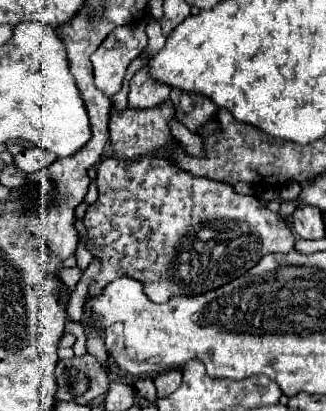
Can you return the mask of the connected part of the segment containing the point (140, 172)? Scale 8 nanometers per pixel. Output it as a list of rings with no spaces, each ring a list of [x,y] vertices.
[[[109,157],[97,167],[97,187],[99,199],[87,209],[85,227],[89,233],[87,247],[93,257],[101,259],[103,267],[89,285],[89,293],[101,293],[113,277],[129,273],[145,281],[151,301],[165,303],[173,295],[197,295],[217,289],[247,273],[261,257],[269,253],[289,253],[295,247],[295,233],[281,213],[269,211],[257,197],[241,195],[231,185],[207,177],[193,177],[163,157],[141,157],[133,161]]]

